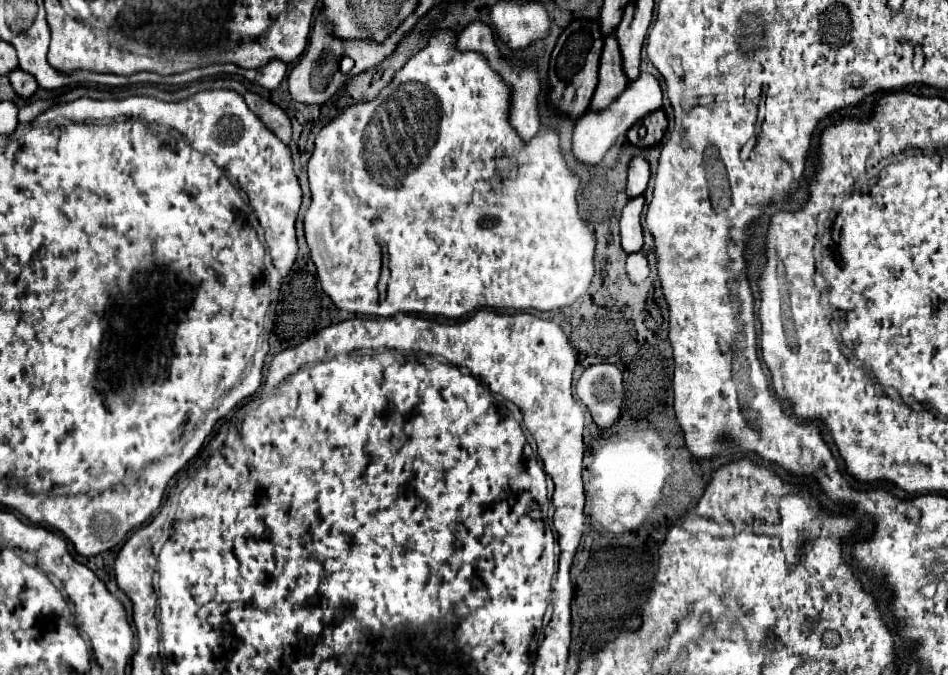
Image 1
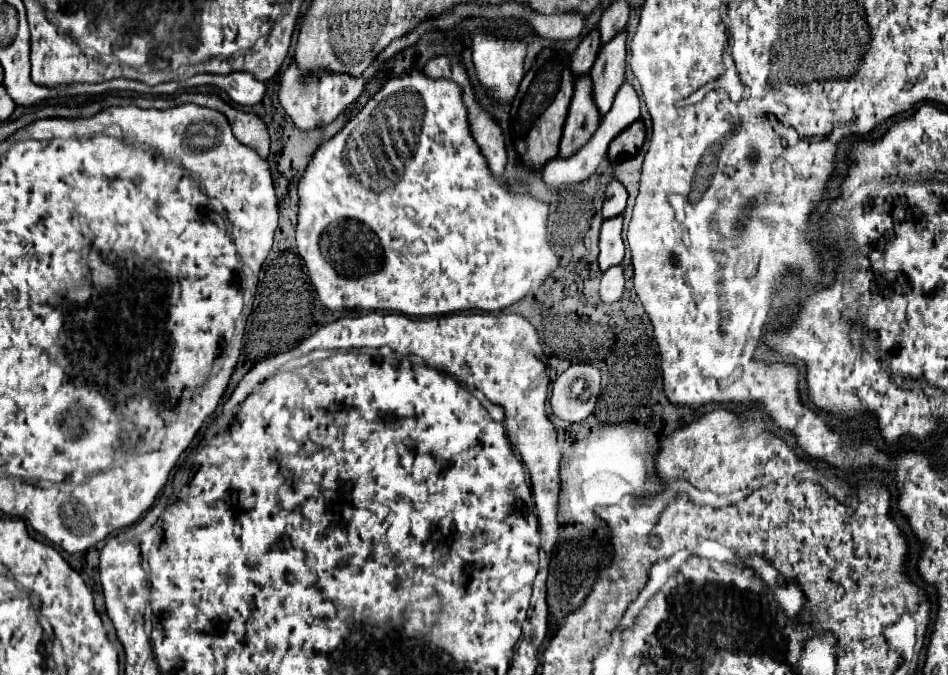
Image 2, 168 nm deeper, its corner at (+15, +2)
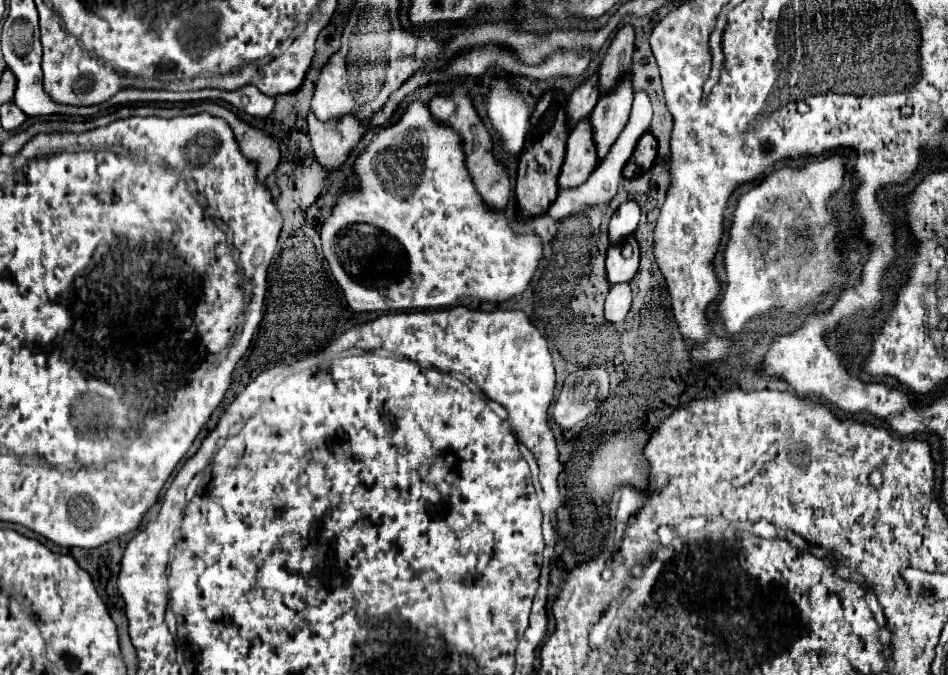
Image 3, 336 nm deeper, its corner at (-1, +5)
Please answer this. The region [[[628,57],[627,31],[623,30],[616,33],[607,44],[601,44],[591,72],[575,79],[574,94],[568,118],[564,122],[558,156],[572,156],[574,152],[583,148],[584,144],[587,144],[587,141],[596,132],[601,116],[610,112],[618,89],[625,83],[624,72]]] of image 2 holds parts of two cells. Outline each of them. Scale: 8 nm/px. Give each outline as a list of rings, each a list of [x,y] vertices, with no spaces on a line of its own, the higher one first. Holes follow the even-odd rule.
[[[623,30],[608,41],[607,44],[601,44],[589,75],[592,79],[593,100],[596,103],[601,116],[608,114],[612,108],[615,95],[621,85],[625,83],[625,65],[628,61],[629,51],[627,42],[627,31]]]
[[[589,74],[575,79],[574,94],[559,145],[558,156],[569,157],[583,148],[596,132],[601,115],[593,100]]]

